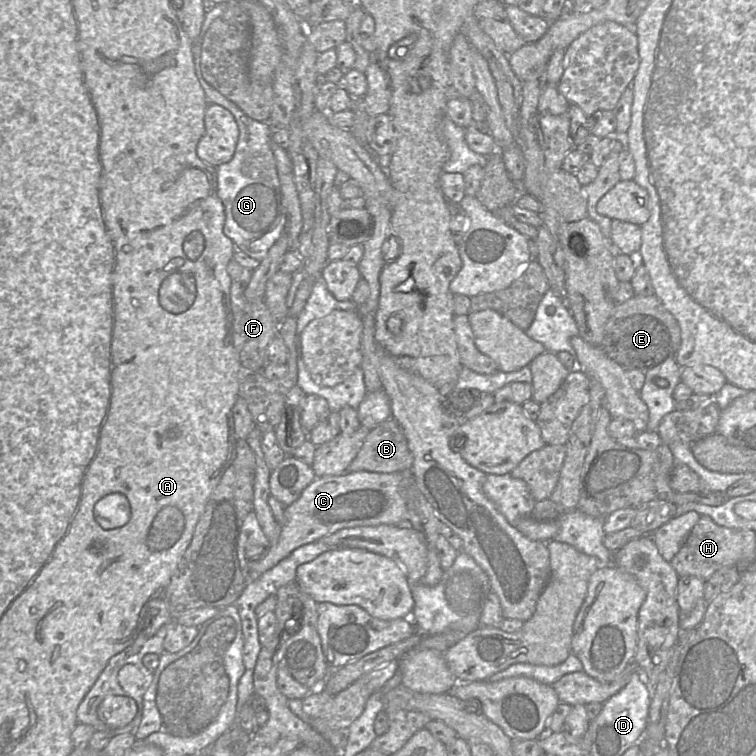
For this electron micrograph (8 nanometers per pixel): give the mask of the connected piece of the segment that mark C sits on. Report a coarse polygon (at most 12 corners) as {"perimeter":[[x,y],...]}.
{"perimeter":[[408,474],[316,477],[286,506],[260,577],[344,528],[407,524]]}

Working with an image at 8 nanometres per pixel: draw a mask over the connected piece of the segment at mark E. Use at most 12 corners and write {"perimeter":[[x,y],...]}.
{"perimeter":[[650,315],[608,321],[600,348],[644,372],[676,356]]}

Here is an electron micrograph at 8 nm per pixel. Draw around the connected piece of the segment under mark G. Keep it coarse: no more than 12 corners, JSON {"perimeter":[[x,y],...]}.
{"perimeter":[[195,71],[207,102],[239,129],[215,168],[223,232],[261,262],[287,221],[269,124]]}

